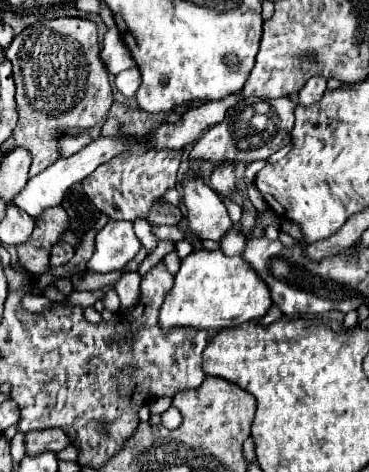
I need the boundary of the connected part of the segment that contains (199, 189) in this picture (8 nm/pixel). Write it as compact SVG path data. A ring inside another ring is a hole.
M189 178L183 188L191 238L221 242L221 238L233 228L223 200L201 178Z

